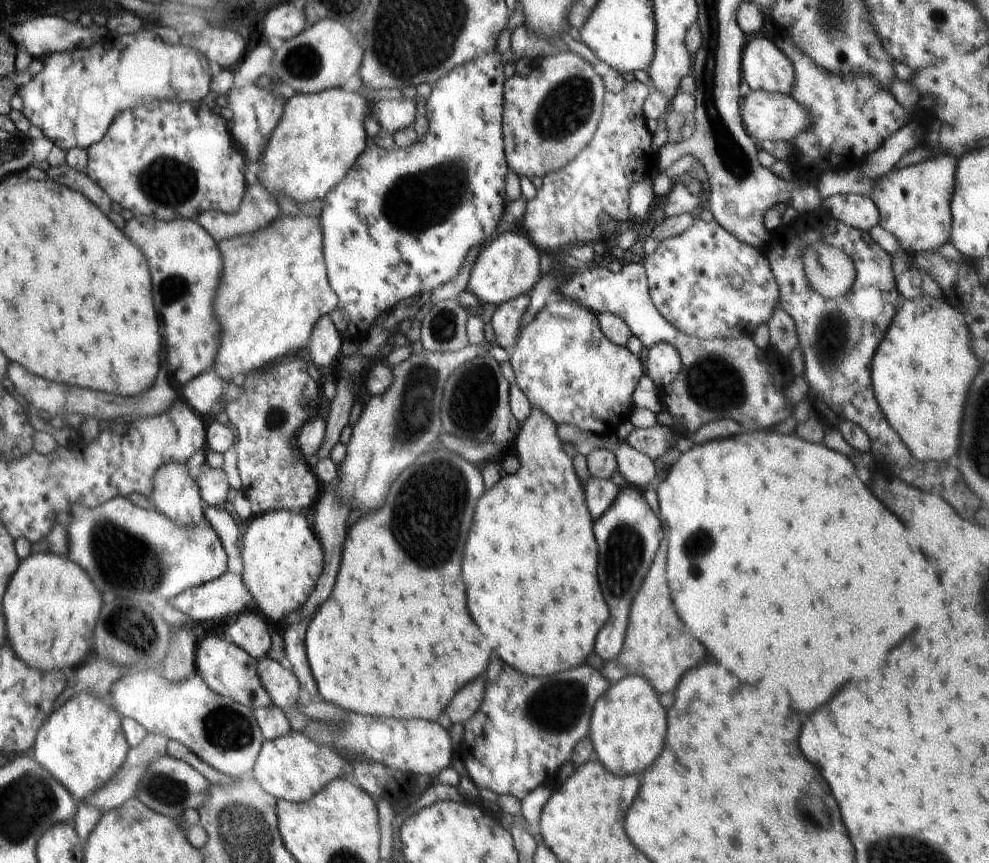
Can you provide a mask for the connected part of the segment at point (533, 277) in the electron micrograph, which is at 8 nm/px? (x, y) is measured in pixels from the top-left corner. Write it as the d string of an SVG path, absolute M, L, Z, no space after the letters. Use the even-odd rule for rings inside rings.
M510 230L500 232L481 248L477 261L472 265L467 290L474 293L482 304L504 304L520 295L530 294L540 280L540 250L524 234Z

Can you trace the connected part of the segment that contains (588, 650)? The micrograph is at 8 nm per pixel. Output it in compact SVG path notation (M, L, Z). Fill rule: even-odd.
M531 407L531 413L529 414L529 417L521 424L520 430L518 431L517 437L515 438L511 448L511 451L517 455L519 460L520 466L518 472L515 472L511 475L503 474L501 479L492 488L486 489L484 494L480 497L480 500L478 500L478 504L476 504L476 512L474 512L474 520L472 520L472 526L470 526L470 536L468 536L468 544L466 544L464 562L462 562L462 572L464 572L464 578L466 578L466 592L468 592L468 608L470 608L470 614L472 614L474 622L478 624L480 632L484 632L484 638L488 638L488 644L492 644L492 650L496 650L496 654L498 654L498 656L500 656L500 658L502 658L502 660L504 660L508 666L516 668L517 671L520 670L520 672L523 672L525 675L535 677L545 677L583 665L586 662L586 658L588 658L592 652L595 652L595 642L592 642L592 640L596 638L596 632L598 632L598 630L604 626L604 623L608 620L608 616L610 616L607 602L604 602L604 598L602 598L602 592L600 592L600 586L598 586L598 576L596 576L596 562L598 562L598 552L596 552L596 542L594 542L594 534L592 534L592 524L594 520L590 516L584 498L584 484L576 474L572 457L569 456L566 451L564 451L563 447L563 443L558 439L556 434L556 424L553 422L553 420L546 413L543 413L538 407Z

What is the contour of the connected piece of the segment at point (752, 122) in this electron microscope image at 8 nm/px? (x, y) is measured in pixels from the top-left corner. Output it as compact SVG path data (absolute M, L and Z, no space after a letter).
M752 91L744 96L740 104L741 119L746 132L757 142L787 142L811 127L811 117L790 95Z

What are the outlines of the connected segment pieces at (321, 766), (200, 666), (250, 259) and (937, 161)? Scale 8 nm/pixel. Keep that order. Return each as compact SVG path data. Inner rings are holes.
M293 731L288 736L263 742L251 775L260 788L276 800L293 803L308 803L331 780L344 778L354 781L349 758L340 756L330 747L320 747L302 732Z
M215 636L198 641L195 652L195 667L205 685L216 695L228 697L253 710L272 705L257 675L257 661L234 643Z
M303 213L296 216L280 216L276 222L268 225L265 229L250 235L221 240L217 247L223 256L223 278L219 282L218 296L215 298L215 306L213 308L215 320L219 321L219 337L217 338L217 349L215 350L211 370L208 371L214 371L219 377L229 382L237 374L248 375L250 372L258 372L270 368L274 363L286 359L286 356L289 357L290 354L296 354L296 352L308 347L318 318L328 315L328 312L332 312L336 308L336 304L338 304L338 298L336 298L336 294L334 294L334 290L332 290L329 283L325 258L323 257L323 232L317 217L311 217Z
M938 155L907 168L893 168L876 179L870 198L879 210L879 225L895 235L906 254L936 251L951 238L951 198L957 162L949 155Z

